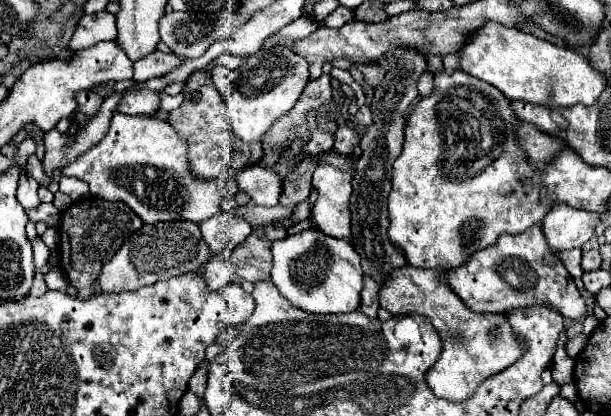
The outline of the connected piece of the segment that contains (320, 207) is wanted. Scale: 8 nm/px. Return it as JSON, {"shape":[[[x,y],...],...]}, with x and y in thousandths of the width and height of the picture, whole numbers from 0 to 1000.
{"shape":[[[520,399],[514,409],[511,447],[520,457],[520,481],[511,505],[511,524],[524,558],[543,572],[573,572],[573,442],[579,428],[576,413],[556,413],[543,399]]]}

